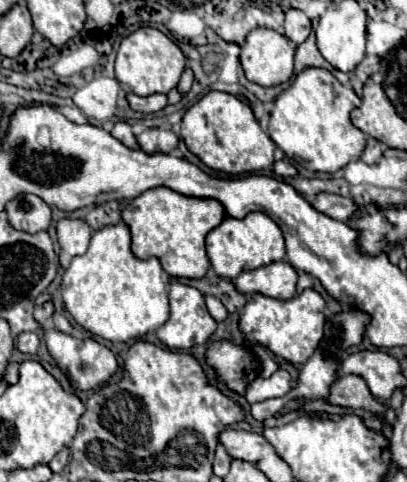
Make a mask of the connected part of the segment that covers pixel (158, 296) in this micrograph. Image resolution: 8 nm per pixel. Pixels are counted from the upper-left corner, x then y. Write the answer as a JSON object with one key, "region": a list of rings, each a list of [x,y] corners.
{"region":[[[124,222],[96,230],[88,252],[72,260],[62,288],[64,306],[72,318],[92,334],[112,342],[126,342],[154,332],[170,314],[168,274],[158,258],[136,258],[130,244],[130,228]]]}

